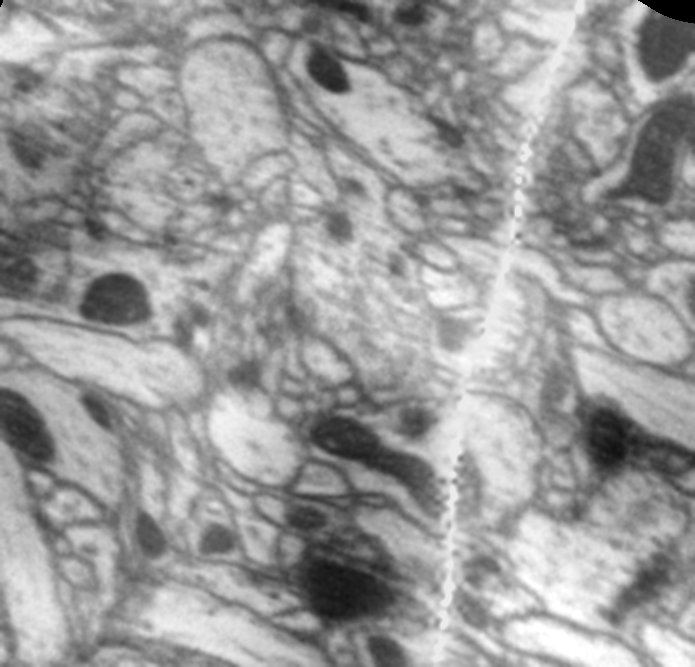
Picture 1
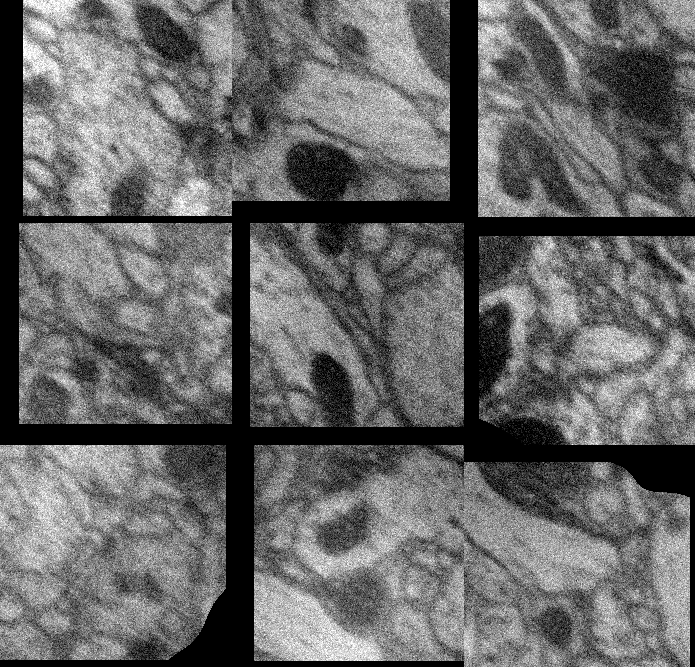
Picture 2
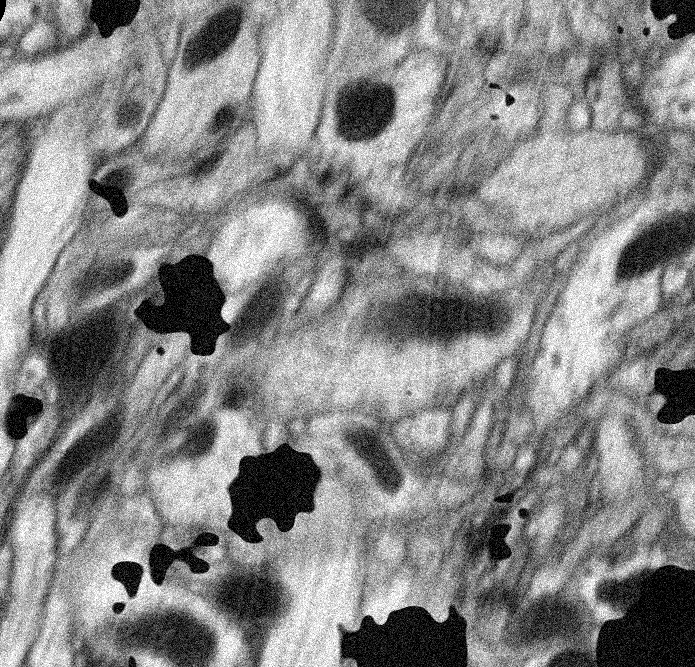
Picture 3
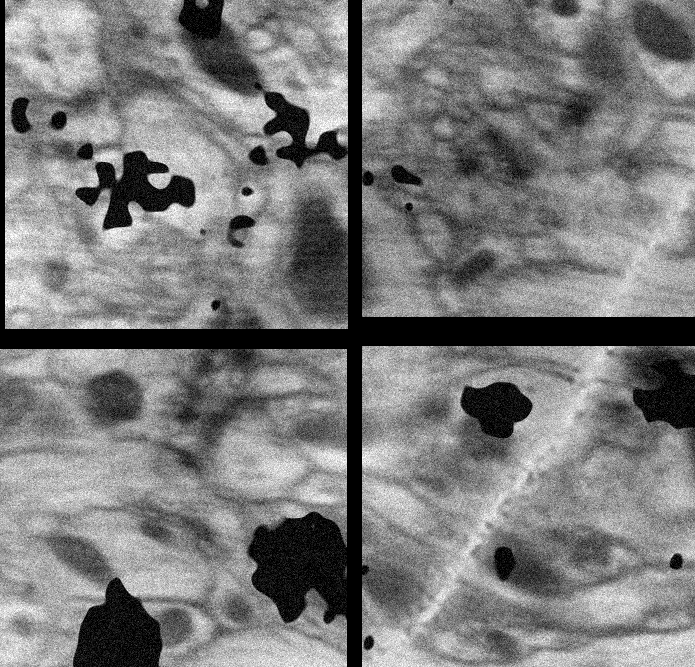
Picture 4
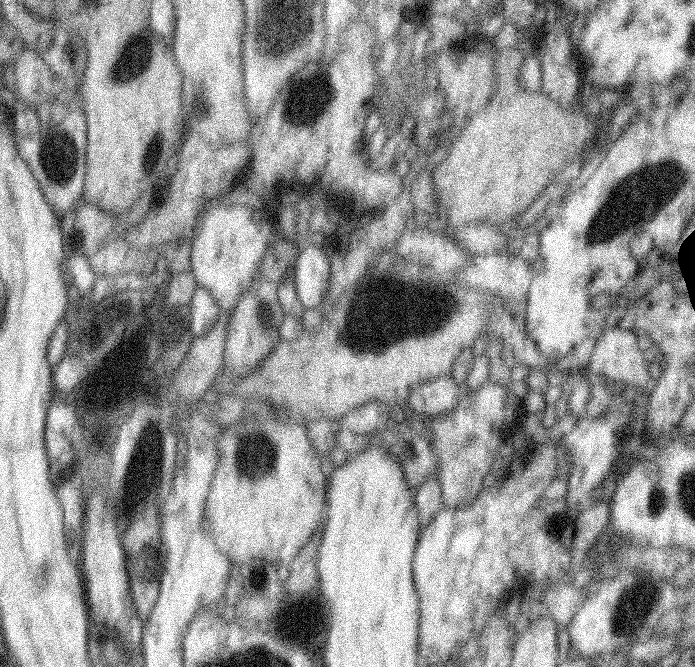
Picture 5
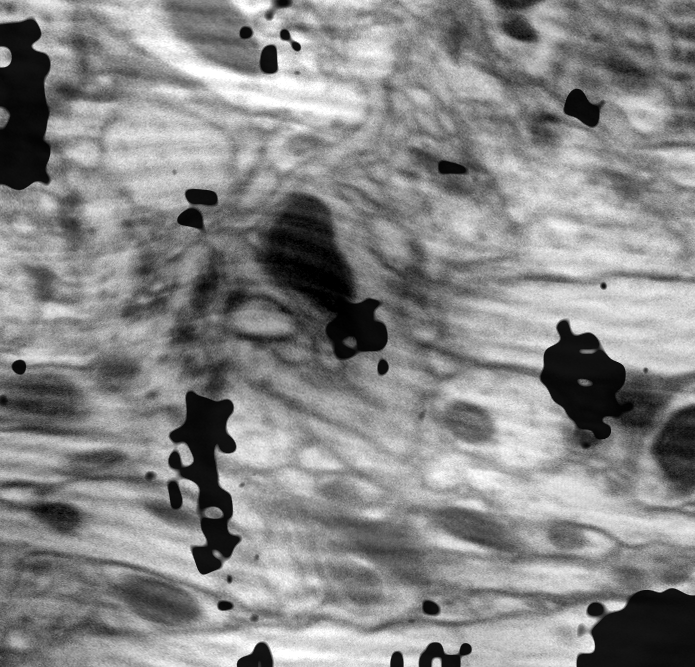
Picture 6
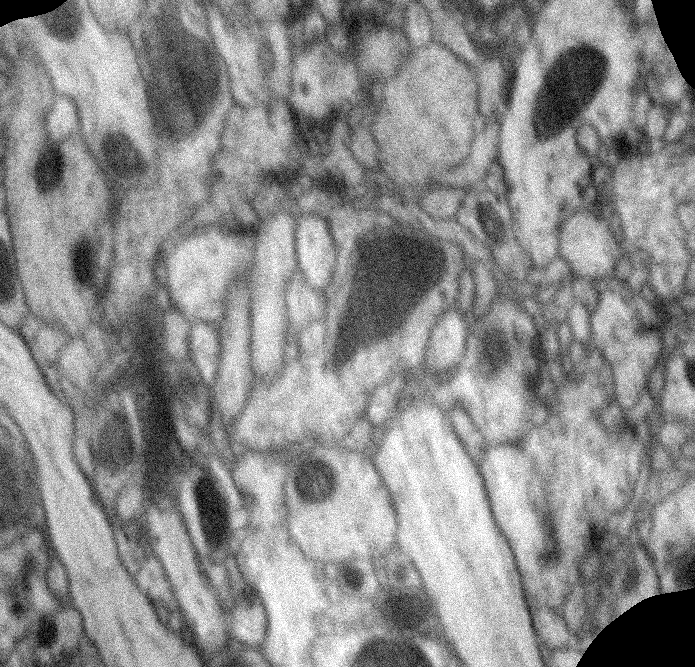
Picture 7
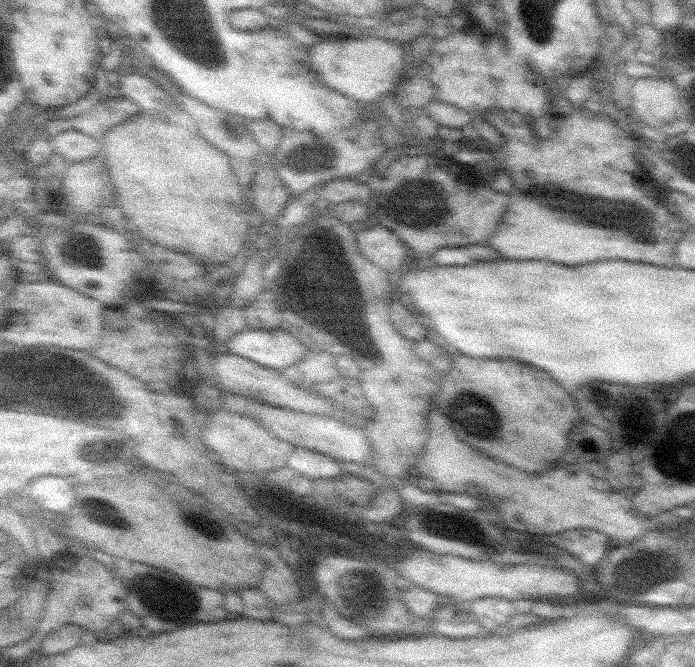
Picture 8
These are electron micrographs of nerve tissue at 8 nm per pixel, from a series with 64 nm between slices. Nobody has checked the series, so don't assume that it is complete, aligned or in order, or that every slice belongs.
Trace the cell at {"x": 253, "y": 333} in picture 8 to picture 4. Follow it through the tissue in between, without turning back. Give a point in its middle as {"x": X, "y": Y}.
{"x": 287, "y": 380}

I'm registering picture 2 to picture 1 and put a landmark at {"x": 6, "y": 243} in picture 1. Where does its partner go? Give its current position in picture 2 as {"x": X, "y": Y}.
{"x": 191, "y": 498}

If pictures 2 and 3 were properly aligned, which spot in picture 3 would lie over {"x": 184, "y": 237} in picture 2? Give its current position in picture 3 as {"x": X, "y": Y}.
{"x": 328, "y": 528}

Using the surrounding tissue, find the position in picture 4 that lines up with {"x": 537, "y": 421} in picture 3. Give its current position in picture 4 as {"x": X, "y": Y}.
{"x": 408, "y": 122}

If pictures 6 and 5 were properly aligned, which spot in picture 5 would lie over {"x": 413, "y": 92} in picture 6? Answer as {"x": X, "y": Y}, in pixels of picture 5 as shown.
{"x": 579, "y": 393}

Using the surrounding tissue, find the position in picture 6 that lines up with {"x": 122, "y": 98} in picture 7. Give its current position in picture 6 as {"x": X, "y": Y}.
{"x": 28, "y": 450}

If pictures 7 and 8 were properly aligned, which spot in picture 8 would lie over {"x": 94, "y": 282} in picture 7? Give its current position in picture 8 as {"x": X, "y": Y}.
{"x": 217, "y": 518}

